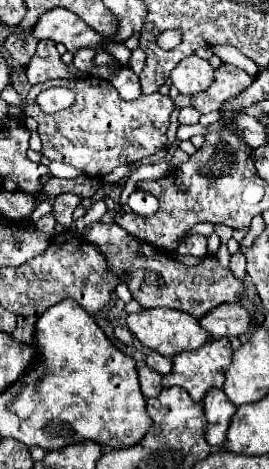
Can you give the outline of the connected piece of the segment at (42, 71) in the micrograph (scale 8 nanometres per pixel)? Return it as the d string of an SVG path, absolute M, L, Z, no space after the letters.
M39 41L37 51L31 57L31 63L27 65L27 79L31 85L47 81L47 79L67 79L67 77L81 77L81 73L75 73L73 65L65 65L61 61L59 51L55 49L55 41Z

